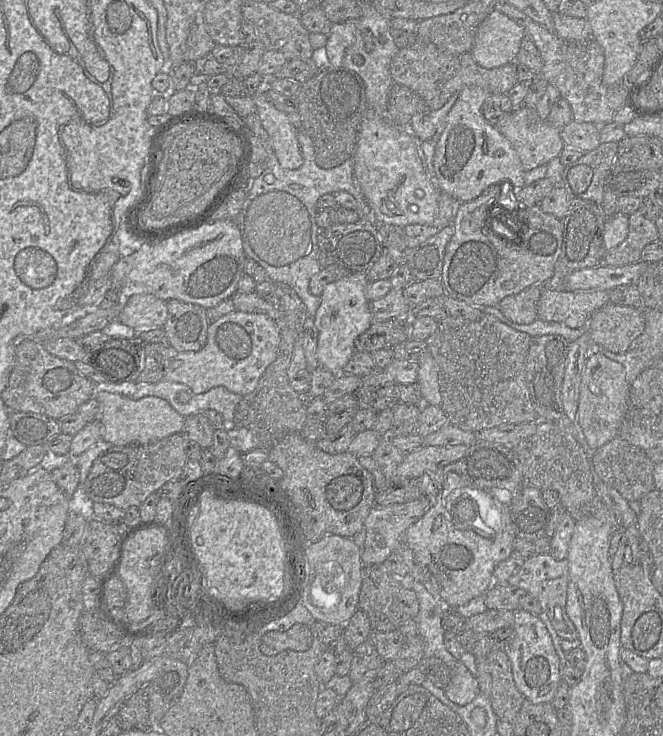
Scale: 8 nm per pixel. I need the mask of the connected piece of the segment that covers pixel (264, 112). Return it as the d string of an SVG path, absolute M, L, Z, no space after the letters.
M255 94L252 99L281 167L288 170L298 169L303 164L303 157L296 126L286 113L277 110L263 94Z

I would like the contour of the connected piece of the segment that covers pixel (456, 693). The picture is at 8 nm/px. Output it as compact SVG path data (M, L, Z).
M457 660L451 668L451 680L445 691L446 696L461 706L472 702L480 693L477 678L471 674L461 660Z

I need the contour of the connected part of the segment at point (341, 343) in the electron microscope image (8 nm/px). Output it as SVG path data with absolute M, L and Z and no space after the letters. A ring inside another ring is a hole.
M355 272L325 286L321 304L314 316L318 330L317 359L320 366L339 375L350 361L355 350L355 340L374 323L370 301L366 297L369 285L367 273Z

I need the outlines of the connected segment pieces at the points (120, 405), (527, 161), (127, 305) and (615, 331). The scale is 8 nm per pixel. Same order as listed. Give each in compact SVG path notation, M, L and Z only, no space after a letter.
M97 391L94 398L102 406L100 415L102 439L113 446L150 444L170 435L182 433L185 417L162 398L146 396L139 400L133 400L106 391Z
M524 105L495 126L512 144L525 172L546 165L565 148L561 129L541 120L535 109Z
M139 293L125 297L118 320L133 329L163 328L168 318L166 301L153 294Z
M607 303L589 319L586 330L595 346L613 353L625 353L645 328L644 311Z

